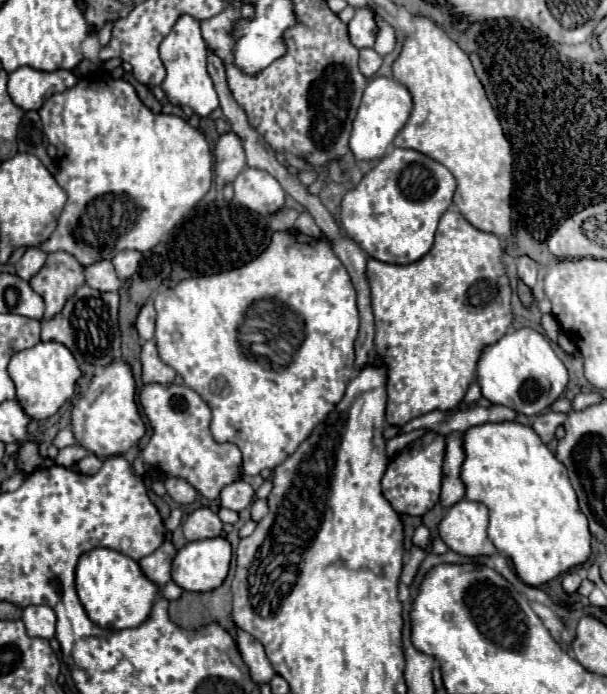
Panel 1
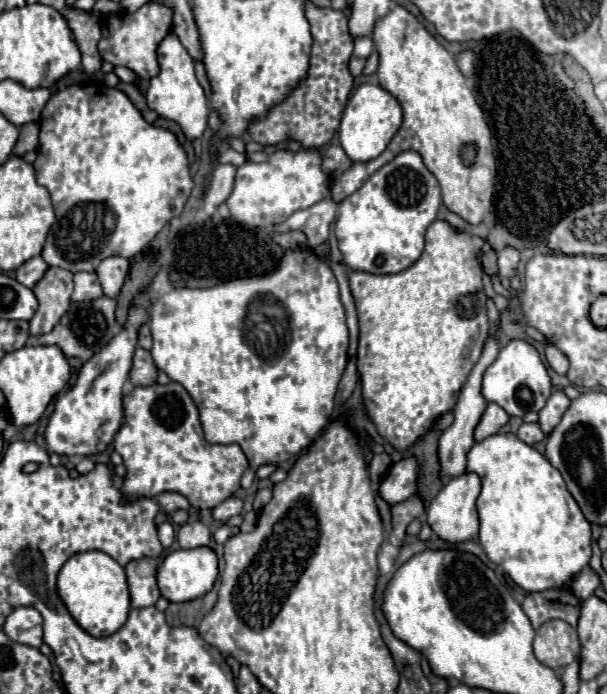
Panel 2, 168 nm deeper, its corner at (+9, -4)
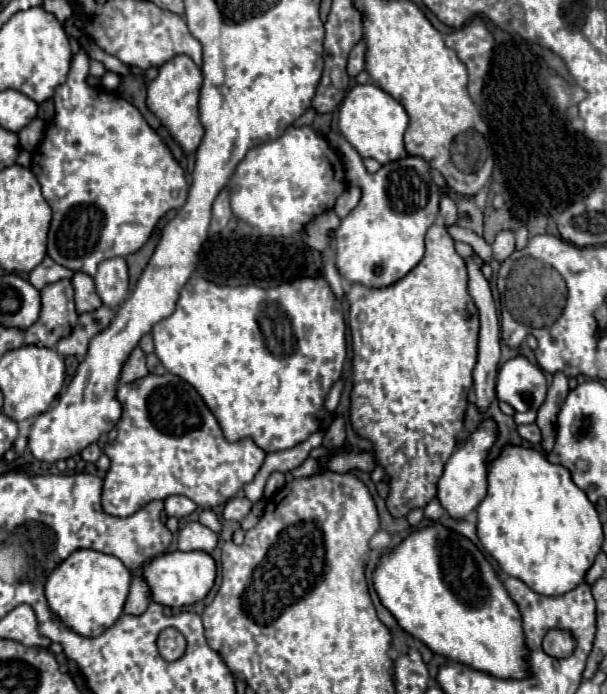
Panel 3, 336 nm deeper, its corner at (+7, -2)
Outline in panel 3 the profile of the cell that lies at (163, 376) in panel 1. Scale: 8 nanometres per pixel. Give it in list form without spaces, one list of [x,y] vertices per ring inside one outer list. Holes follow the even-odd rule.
[[[134,348],[130,358],[126,360],[124,364],[124,370],[122,370],[122,376],[120,376],[120,384],[128,384],[128,382],[134,382],[138,378],[144,378],[148,376],[148,368],[146,368],[146,354],[142,352],[142,348]]]

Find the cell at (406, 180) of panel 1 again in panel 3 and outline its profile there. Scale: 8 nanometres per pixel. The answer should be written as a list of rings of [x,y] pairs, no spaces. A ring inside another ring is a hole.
[[[330,132],[326,138],[344,160],[348,184],[362,190],[358,206],[336,230],[336,266],[348,282],[374,288],[388,286],[422,260],[426,230],[436,222],[438,188],[430,176],[430,164],[422,156],[408,156],[384,164],[376,174],[370,174],[364,168],[360,154],[340,132]]]

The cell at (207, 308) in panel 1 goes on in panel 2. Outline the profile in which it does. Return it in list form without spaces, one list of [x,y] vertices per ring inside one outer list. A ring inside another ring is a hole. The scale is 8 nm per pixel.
[[[288,250],[286,256],[282,258],[280,266],[258,278],[242,278],[242,280],[232,280],[214,288],[174,288],[172,292],[164,294],[160,300],[152,304],[150,310],[150,330],[152,330],[152,360],[158,370],[166,372],[170,380],[182,384],[192,400],[196,402],[200,410],[200,420],[204,426],[204,436],[208,442],[214,444],[240,444],[244,454],[250,460],[250,470],[242,476],[242,488],[250,488],[254,478],[256,478],[256,468],[262,464],[278,464],[284,466],[290,462],[300,450],[310,446],[310,442],[316,438],[316,434],[328,424],[330,414],[334,410],[334,394],[338,388],[338,382],[342,378],[342,372],[346,368],[346,350],[348,350],[348,328],[346,328],[346,314],[344,306],[340,300],[340,290],[338,282],[334,278],[332,268],[322,262],[312,250]]]

